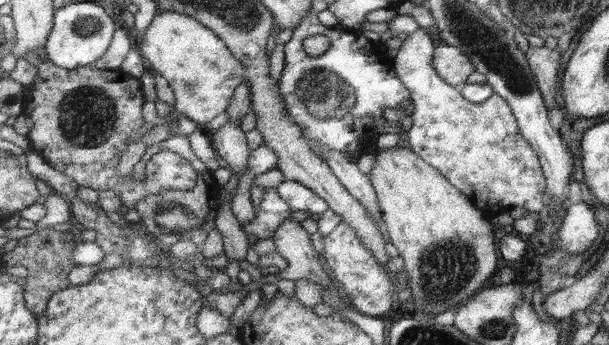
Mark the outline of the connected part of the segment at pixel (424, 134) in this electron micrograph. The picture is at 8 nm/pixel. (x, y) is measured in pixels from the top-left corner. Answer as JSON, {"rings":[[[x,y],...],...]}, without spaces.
{"rings":[[[419,28],[413,34],[404,37],[405,43],[394,59],[396,73],[411,89],[412,126],[408,129],[408,141],[412,151],[418,153],[430,165],[443,173],[462,193],[467,194],[478,208],[489,213],[490,217],[512,208],[523,208],[530,213],[544,210],[547,197],[548,179],[544,173],[540,155],[531,142],[519,131],[519,123],[511,105],[494,92],[494,95],[476,104],[463,96],[461,89],[450,85],[434,68],[434,57],[437,49],[434,37]]]}

